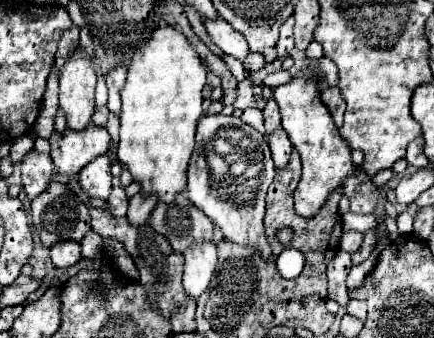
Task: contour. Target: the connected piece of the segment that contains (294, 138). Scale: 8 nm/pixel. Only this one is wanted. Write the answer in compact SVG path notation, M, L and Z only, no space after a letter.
M302 71L290 83L276 87L274 99L280 107L282 127L302 157L302 179L294 191L294 207L300 217L310 219L322 209L322 205L326 205L330 193L342 189L346 177L358 175L362 171L352 163L352 149L346 145L346 141L342 141L328 107L320 101L318 87L310 71Z

